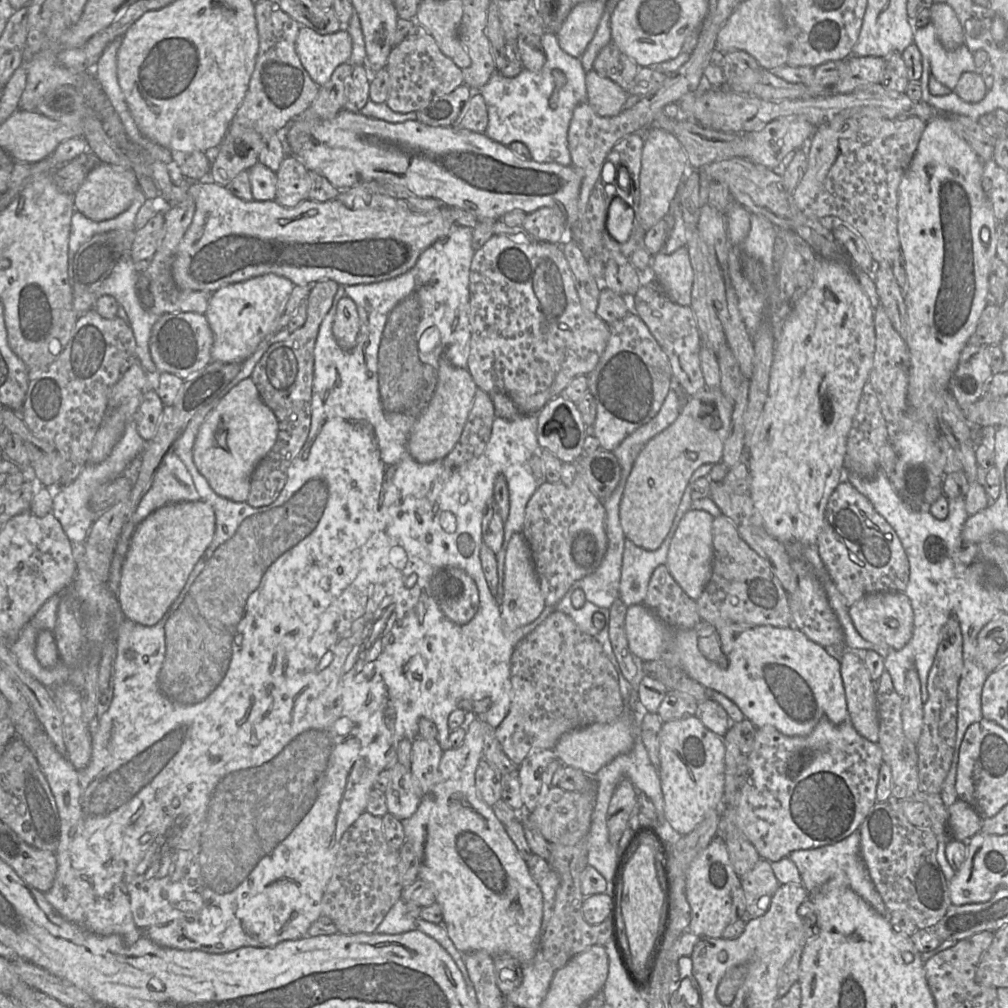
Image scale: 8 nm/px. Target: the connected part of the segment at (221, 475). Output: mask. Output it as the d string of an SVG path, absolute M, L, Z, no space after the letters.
M243 379L219 400L200 426L193 461L217 495L234 502L246 502L252 474L273 447L277 432L277 419L261 399L253 380Z

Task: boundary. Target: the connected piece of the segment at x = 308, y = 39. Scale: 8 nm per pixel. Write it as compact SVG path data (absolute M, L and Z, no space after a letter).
M301 26L296 39L296 52L312 80L321 87L330 80L339 65L348 62L352 52L352 39L343 27L335 33L322 35L307 26Z

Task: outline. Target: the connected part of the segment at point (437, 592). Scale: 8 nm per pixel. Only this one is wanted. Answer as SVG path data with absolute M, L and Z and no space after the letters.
M453 566L440 568L431 579L431 590L443 614L455 624L467 624L475 616L478 589L465 571Z

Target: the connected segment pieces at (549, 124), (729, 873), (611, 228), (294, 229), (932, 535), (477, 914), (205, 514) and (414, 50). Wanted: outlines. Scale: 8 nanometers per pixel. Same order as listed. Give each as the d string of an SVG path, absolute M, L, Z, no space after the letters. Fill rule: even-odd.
M545 32L541 38L541 42L542 42L542 46L543 46L544 53L545 53L545 63L543 67L541 68L541 70L532 72L527 69L523 69L522 72L520 72L515 77L504 77L498 71L495 71L490 77L489 81L479 91L474 91L474 92L479 92L485 100L487 113L488 113L488 125L485 130L485 134L488 138L490 138L491 140L495 142L503 144L505 146L509 146L512 142L521 142L525 144L527 148L529 149L530 155L531 155L530 159L538 163L555 163L555 164L560 164L562 166L571 166L571 156L570 156L570 152L568 150L568 145L567 145L568 128L569 128L569 124L570 124L574 109L579 104L583 103L584 101L587 101L587 88L586 88L586 74L587 73L585 72L579 58L574 58L568 55L559 46L558 39L554 33ZM555 69L562 71L566 77L565 85L559 89L556 88L555 81L553 78L553 70ZM555 91L558 92L558 100L557 100L556 106L553 108L549 105L549 99Z
M716 835L710 844L691 862L686 873L686 897L691 909L691 921L688 931L698 936L722 938L723 931L731 923L743 919L745 915L745 896L740 877L730 862L724 840Z
M615 196L607 208L605 228L609 235L619 244L624 244L630 238L633 224L632 208L628 207L619 196Z
M210 179L188 182L189 193L196 201L196 210L172 264L173 279L183 290L213 293L229 284L265 274L282 276L295 286L327 280L341 286L389 280L410 270L425 249L459 226L453 222L450 207L443 205L427 213L418 213L409 208L350 209L337 199L315 202L307 198L294 208L286 208L275 200L244 201L233 195L228 187Z
M844 470L844 478L843 480L848 481L854 488L856 488L861 494L863 494L866 498L868 498L868 500L871 502L871 504L873 505L874 509L891 525L891 527L895 530L896 534L898 535L902 546L905 550L905 553L907 555L908 561L909 561L909 567L910 567L910 574L909 574L909 580L907 583L907 586L904 590L904 593L907 595L907 597L909 598L910 602L911 602L911 606L913 609L913 614L914 614L914 628L913 628L913 633L911 636L911 639L909 640L909 642L900 650L890 650L890 652L888 653L888 655L884 658L884 666L885 666L885 670L889 673L889 675L891 676L892 682L893 682L893 686L896 690L896 692L900 695L903 696L905 694L905 679L906 679L906 674L907 672L911 669L911 668L915 668L918 672L919 675L919 679L921 682L921 692L922 692L922 699L924 701L924 703L926 702L927 698L928 698L928 691L927 691L927 680L928 680L928 674L930 672L930 669L933 665L934 659L935 659L935 655L937 653L937 649L939 646L939 642L941 639L941 631L944 627L944 625L946 624L947 620L951 617L954 616L960 626L961 629L961 633L962 633L962 637L963 637L963 643L964 643L964 639L965 639L965 635L964 634L969 634L969 641L971 641L972 643L976 643L977 644L977 636L979 634L979 632L981 631L981 629L987 624L989 623L991 620L993 620L994 618L996 618L998 615L1000 615L1003 611L1002 611L1002 605L999 601L999 599L997 598L997 596L995 596L993 593L991 593L990 591L988 591L984 585L979 581L979 574L981 573L981 566L975 561L974 563L972 563L971 565L964 565L963 563L960 562L960 560L958 559L958 550L959 547L962 543L962 528L963 525L968 517L968 514L966 512L966 508L965 508L965 503L964 503L964 497L957 497L957 498L953 498L949 500L949 513L946 519L943 520L939 520L936 519L934 516L932 516L932 514L928 511L928 509L918 509L916 507L911 507L906 500L901 497L893 488L889 478L881 471L878 471L874 477L871 478L867 478L867 477L862 477L859 476L851 471L848 470Z
M470 716L466 724L466 735L463 743L454 749L443 751L437 780L434 786L426 793L417 811L407 820L401 820L404 824L406 840L415 847L419 857L419 877L426 881L434 891L435 902L440 906L443 914L442 925L447 930L449 938L455 947L463 954L484 951L493 958L507 955L514 958L521 965L529 964L536 954L540 941L540 926L543 914L542 893L539 885L529 873L527 863L520 855L516 845L506 832L505 825L496 817L493 808L486 804L478 795L475 787L475 771L481 759L484 749L484 720L481 717Z
M201 500L165 505L138 524L131 538L117 591L117 600L124 618L144 626L153 626L163 618L213 540L215 526L212 506Z
M417 22L405 39L391 49L385 69L390 79L385 103L398 113L417 112L435 96L450 93L464 84L462 69L441 52L433 36Z

